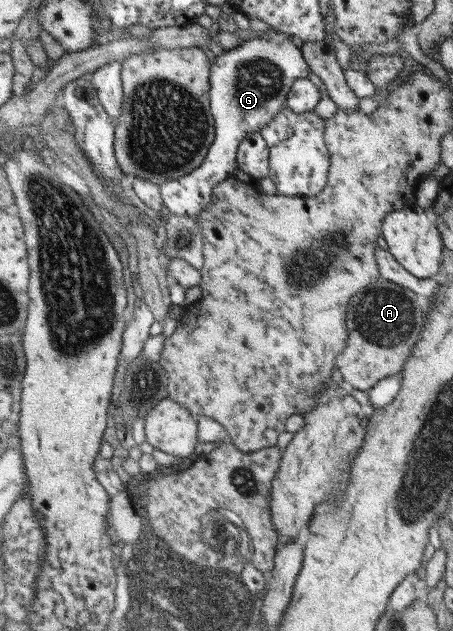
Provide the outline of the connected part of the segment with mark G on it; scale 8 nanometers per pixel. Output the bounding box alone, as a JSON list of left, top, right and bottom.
[161,29,311,217]

